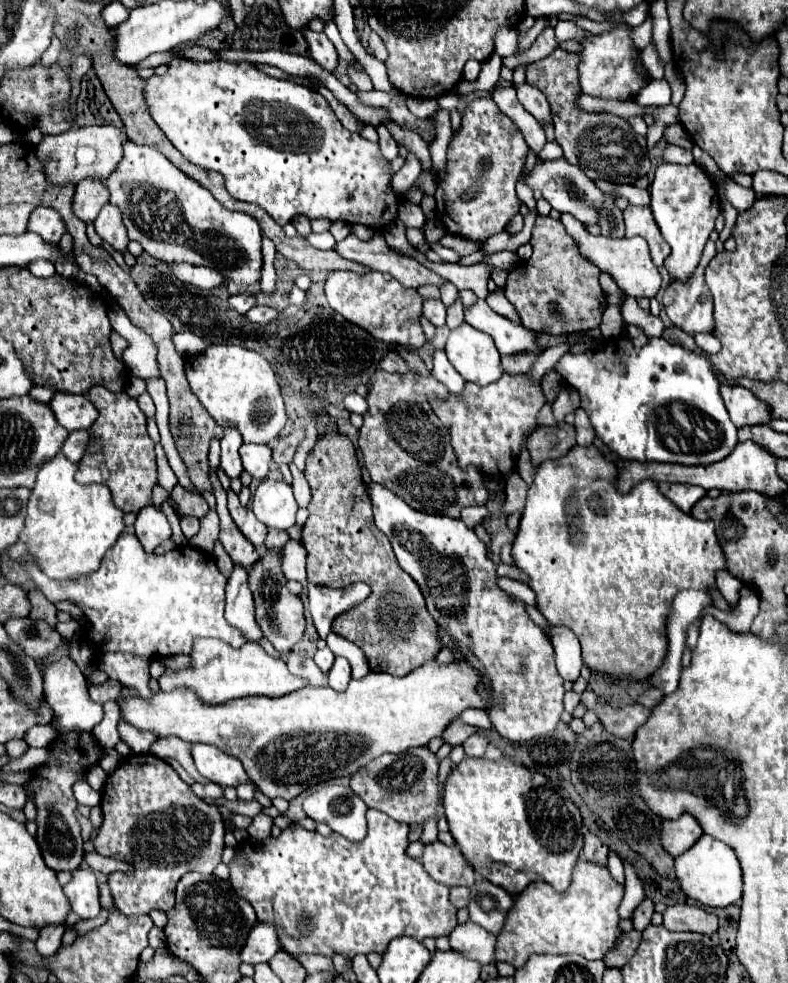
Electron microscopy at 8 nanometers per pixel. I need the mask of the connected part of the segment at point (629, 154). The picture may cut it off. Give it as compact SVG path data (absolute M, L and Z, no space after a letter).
M555 48L555 52L551 52L547 58L527 66L525 80L543 90L543 94L547 96L555 122L555 140L563 148L563 156L569 164L577 164L591 180L633 184L649 172L647 142L643 136L637 136L623 118L611 114L583 112L577 108L575 98L581 92L577 80L577 64L577 54Z

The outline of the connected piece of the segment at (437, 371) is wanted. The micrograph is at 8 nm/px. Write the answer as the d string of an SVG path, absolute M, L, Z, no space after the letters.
M435 348L433 350L433 370L431 370L431 376L435 380L439 380L441 384L445 384L453 394L459 394L465 386L465 380L453 370L453 366L449 364L445 352L441 348Z

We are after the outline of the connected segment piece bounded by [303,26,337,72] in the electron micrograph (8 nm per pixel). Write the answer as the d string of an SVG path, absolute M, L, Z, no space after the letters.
M303 26L303 34L307 38L307 44L309 44L309 50L311 50L311 58L319 66L323 66L325 70L333 72L335 66L337 66L337 50L331 44L331 40L325 34L313 32L309 26Z

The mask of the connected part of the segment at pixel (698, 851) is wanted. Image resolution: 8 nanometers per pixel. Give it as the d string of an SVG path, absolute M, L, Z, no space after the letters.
M703 834L687 852L675 858L675 872L677 872L683 892L703 906L725 908L725 906L737 904L743 896L743 890L741 890L743 872L741 872L735 850L731 850L731 846L727 846L725 842L711 838L709 834Z

